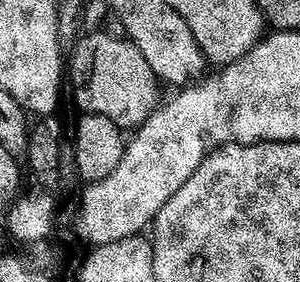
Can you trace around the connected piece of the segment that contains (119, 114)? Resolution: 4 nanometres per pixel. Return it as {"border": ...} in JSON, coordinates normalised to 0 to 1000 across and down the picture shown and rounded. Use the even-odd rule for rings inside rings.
{"border":[[[317,106],[283,124],[260,149],[233,220],[230,209],[223,220],[223,262],[237,270],[253,369],[287,408],[343,404],[397,454],[450,461],[530,369],[530,287],[513,252],[440,145],[403,128],[363,128],[350,106]]]}

